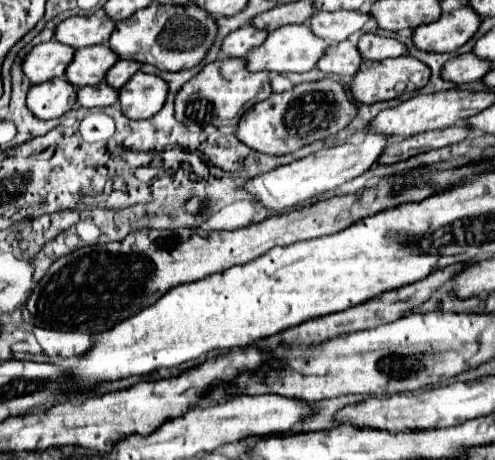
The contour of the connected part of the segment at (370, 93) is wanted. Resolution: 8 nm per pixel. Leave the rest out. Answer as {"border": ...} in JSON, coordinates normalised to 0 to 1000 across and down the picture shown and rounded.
{"border":[[[830,122],[782,126],[774,135],[733,135],[725,148],[725,161],[717,161],[705,178],[705,200],[709,200],[709,213],[717,213],[721,222],[733,222],[733,226],[794,217],[818,200],[838,200],[838,196],[855,191],[867,174],[867,161],[871,161],[867,148]]]}

